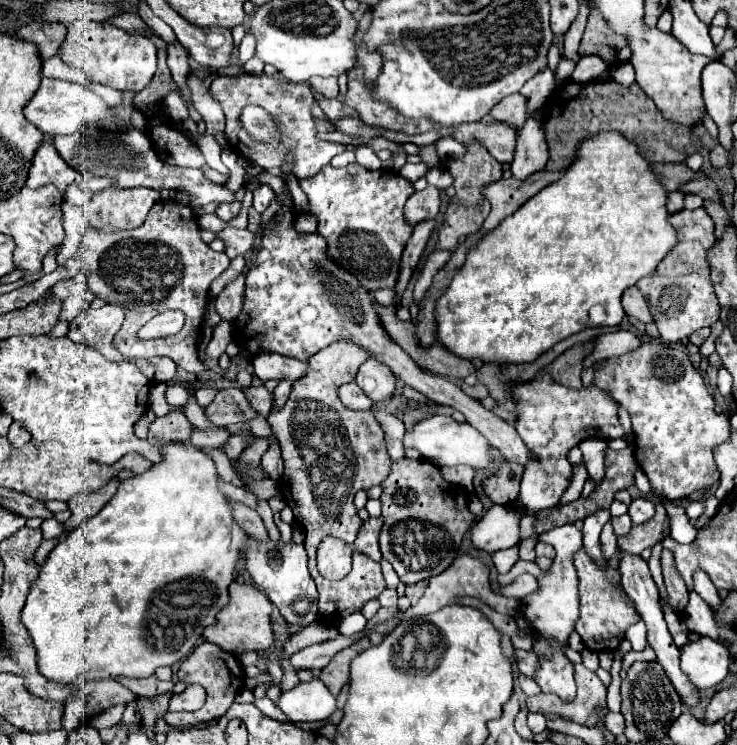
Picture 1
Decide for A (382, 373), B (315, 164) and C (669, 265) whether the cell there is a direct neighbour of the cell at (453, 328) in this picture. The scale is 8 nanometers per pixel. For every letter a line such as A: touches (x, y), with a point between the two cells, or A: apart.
A: apart
B: apart
C: touches (666, 255)

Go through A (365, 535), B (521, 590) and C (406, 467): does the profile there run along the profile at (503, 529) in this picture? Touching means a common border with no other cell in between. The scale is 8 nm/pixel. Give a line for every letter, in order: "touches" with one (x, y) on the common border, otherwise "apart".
A: apart
B: apart
C: touches (473, 525)

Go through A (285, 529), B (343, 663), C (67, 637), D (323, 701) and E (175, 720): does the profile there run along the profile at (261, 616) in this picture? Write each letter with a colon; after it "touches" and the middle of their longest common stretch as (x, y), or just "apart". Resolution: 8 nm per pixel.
A: apart
B: apart
C: touches (222, 607)
D: apart
E: touches (222, 647)

